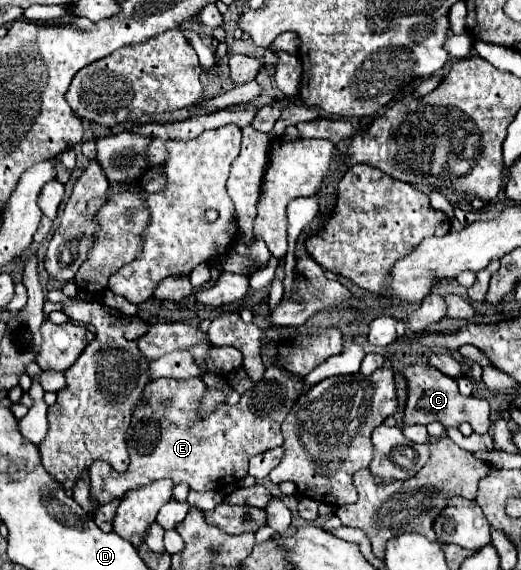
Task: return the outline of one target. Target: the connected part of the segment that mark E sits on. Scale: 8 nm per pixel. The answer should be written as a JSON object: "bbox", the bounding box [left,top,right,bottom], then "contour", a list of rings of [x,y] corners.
{"bbox":[91,363,305,505],"contour":[[[265,363],[265,373],[263,379],[253,385],[253,389],[247,389],[239,403],[229,407],[219,405],[213,413],[201,417],[201,397],[207,393],[207,385],[203,383],[201,377],[191,377],[191,379],[155,379],[143,389],[143,401],[139,401],[133,407],[133,417],[131,425],[127,429],[125,441],[127,441],[127,451],[129,451],[129,469],[125,473],[113,471],[113,467],[105,461],[95,461],[91,465],[91,493],[97,497],[99,505],[113,501],[115,497],[123,497],[127,491],[143,487],[155,479],[161,477],[171,477],[175,483],[187,481],[191,489],[195,491],[221,491],[223,487],[231,483],[239,483],[247,475],[249,467],[249,457],[263,453],[267,449],[279,447],[283,443],[281,437],[281,423],[295,405],[295,401],[305,393],[305,383],[303,377],[295,377],[287,373],[285,369],[277,367],[275,363]]]}

